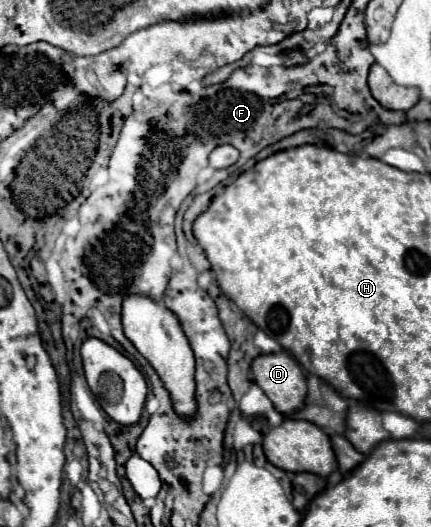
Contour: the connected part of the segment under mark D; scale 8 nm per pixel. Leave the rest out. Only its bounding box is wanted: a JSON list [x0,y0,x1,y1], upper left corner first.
[252,354,306,416]

